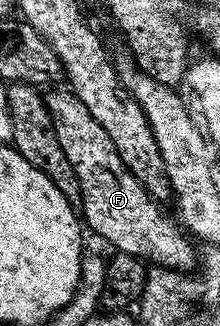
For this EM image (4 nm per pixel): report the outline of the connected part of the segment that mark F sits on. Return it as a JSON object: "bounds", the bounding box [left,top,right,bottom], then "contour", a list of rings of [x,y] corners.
{"bounds":[44,89,199,271],"contour":[[[64,89],[46,93],[44,99],[47,112],[55,124],[55,136],[59,136],[59,148],[63,148],[67,160],[71,160],[71,168],[75,168],[75,176],[79,176],[79,184],[83,192],[83,204],[79,210],[83,215],[84,225],[88,229],[90,226],[103,241],[110,242],[114,246],[112,248],[114,251],[130,254],[154,266],[165,266],[168,270],[192,271],[199,262],[199,250],[197,254],[196,248],[193,247],[194,239],[186,233],[176,217],[168,218],[157,207],[160,206],[158,199],[154,198],[146,190],[145,185],[123,164],[115,144],[111,144],[111,136],[107,136],[103,124],[99,124],[99,120],[95,120],[95,116],[87,112],[83,100],[79,100],[79,96],[75,96],[72,89]]]}

